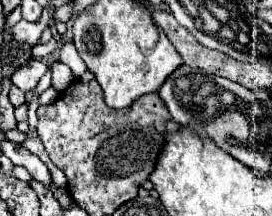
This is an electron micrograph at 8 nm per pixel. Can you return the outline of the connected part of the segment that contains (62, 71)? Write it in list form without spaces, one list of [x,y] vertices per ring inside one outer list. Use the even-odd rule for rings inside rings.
[[[59,60],[51,66],[51,72],[53,72],[53,86],[55,86],[59,92],[63,92],[63,90],[71,84],[71,80],[73,80],[71,70],[69,70],[65,64],[61,64]]]

